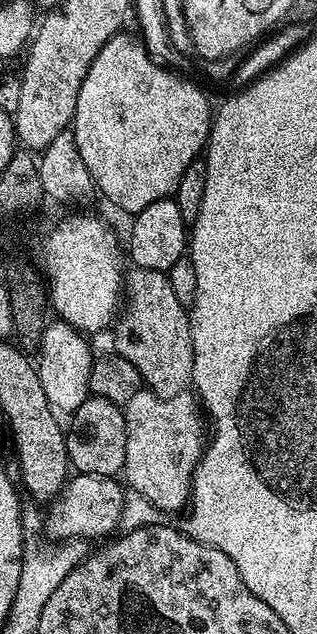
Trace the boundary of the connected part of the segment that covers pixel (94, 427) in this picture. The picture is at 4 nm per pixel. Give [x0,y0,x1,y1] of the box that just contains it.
[65,395,126,477]

